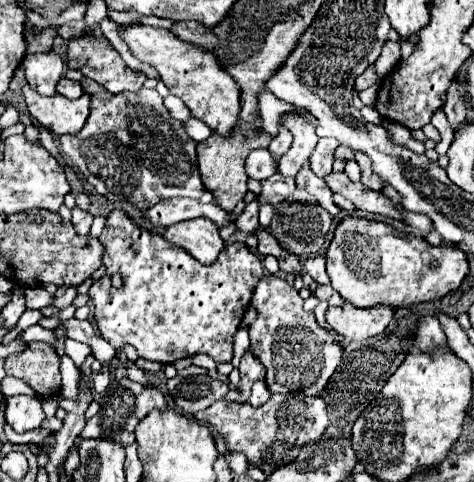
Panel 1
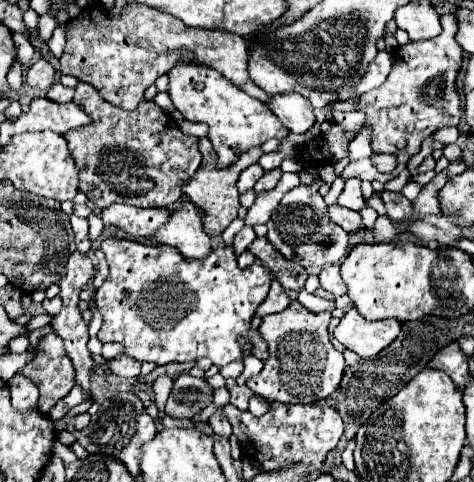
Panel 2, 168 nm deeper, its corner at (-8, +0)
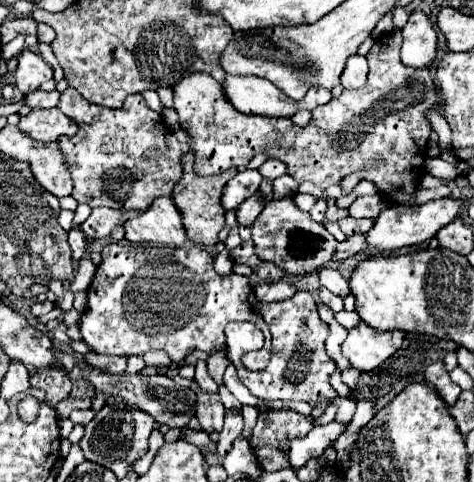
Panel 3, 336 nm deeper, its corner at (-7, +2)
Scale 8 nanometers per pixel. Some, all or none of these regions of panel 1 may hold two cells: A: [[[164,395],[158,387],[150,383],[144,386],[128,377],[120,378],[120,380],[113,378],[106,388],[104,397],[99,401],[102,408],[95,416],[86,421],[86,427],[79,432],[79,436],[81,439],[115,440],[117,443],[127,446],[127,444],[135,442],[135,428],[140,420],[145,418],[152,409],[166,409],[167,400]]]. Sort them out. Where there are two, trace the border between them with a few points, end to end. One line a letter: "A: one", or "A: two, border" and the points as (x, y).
A: one

